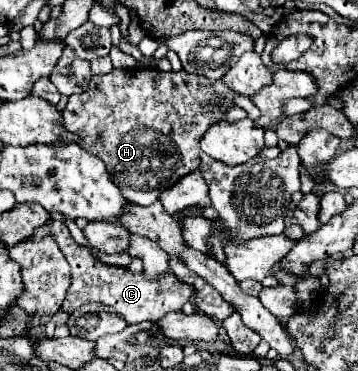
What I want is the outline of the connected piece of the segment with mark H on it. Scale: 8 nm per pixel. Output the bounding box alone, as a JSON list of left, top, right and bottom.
[63,68,237,206]

